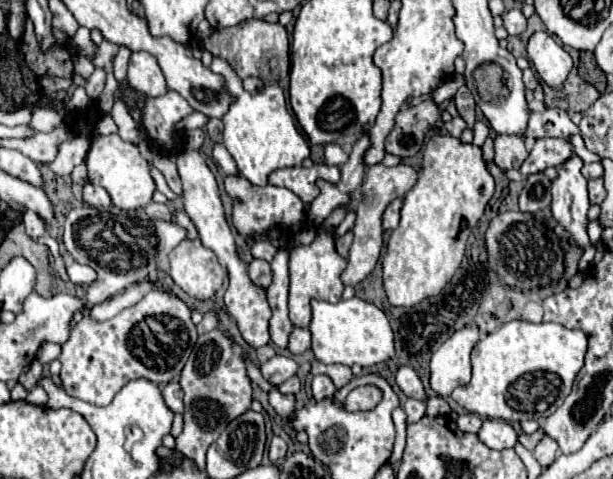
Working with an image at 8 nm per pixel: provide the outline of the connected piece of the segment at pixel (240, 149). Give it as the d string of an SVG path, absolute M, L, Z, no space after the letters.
M213 58L211 70L221 74L227 82L227 90L237 98L237 102L223 116L223 144L237 162L239 172L255 186L265 186L273 170L299 166L309 156L309 142L299 132L293 114L287 110L285 94L277 84L265 84L261 92L247 92L237 80L235 70L223 58Z

